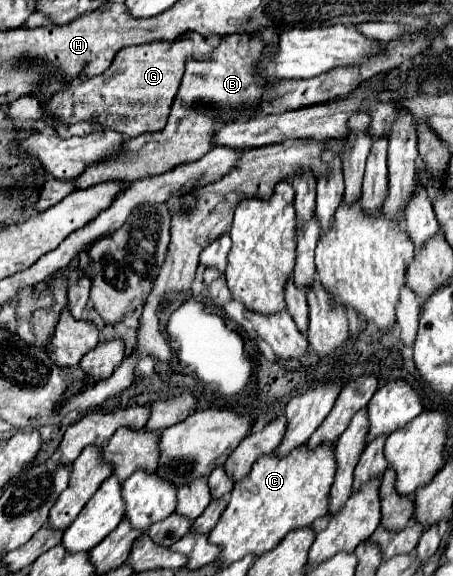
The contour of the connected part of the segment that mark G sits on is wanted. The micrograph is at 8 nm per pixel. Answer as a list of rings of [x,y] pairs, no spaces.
[[[188,32],[174,42],[158,40],[140,46],[126,46],[120,50],[108,70],[94,78],[84,78],[70,88],[56,92],[46,104],[46,114],[66,124],[82,120],[98,122],[102,128],[122,132],[126,138],[134,138],[144,132],[156,132],[166,126],[172,100],[180,88],[184,66],[188,58],[212,58],[214,46],[202,34]]]

